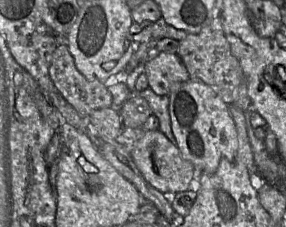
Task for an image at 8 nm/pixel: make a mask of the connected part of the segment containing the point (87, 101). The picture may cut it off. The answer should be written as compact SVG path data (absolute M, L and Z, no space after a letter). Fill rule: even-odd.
M58 45L52 55L49 76L64 99L82 116L111 107L112 94L105 83L88 79L75 66L67 45Z

